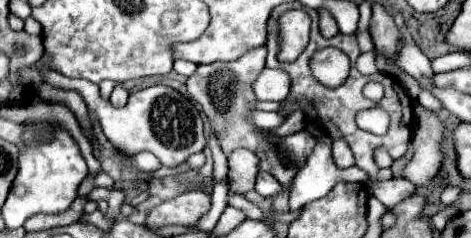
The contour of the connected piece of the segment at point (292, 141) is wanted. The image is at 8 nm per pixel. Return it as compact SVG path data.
M259 46L259 48L251 48L247 54L243 54L239 60L233 60L233 62L203 64L197 68L193 76L187 78L187 90L189 90L189 96L203 106L211 122L211 130L221 138L221 148L225 154L231 154L235 148L249 148L261 158L261 164L259 164L261 170L271 172L281 184L289 186L297 170L303 168L307 156L313 152L317 138L304 129L287 137L274 137L269 132L255 128L247 120L247 112L255 110L253 104L257 100L255 94L251 94L251 84L265 68L265 56L267 56L267 48Z

